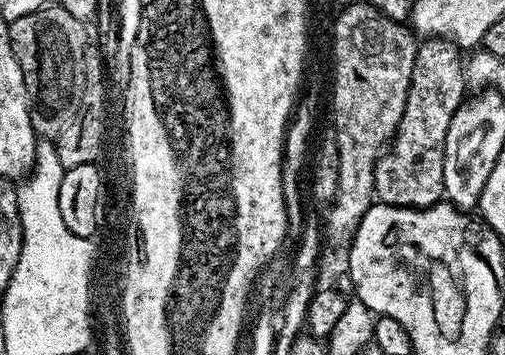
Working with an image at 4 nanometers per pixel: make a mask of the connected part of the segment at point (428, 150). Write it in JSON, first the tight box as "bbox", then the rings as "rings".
{"bbox":[375,39,465,209],"rings":[[[427,39],[418,44],[413,77],[405,101],[405,113],[383,156],[375,166],[375,199],[394,207],[426,209],[444,198],[443,150],[449,121],[464,102],[465,59],[460,48],[445,39]]]}

